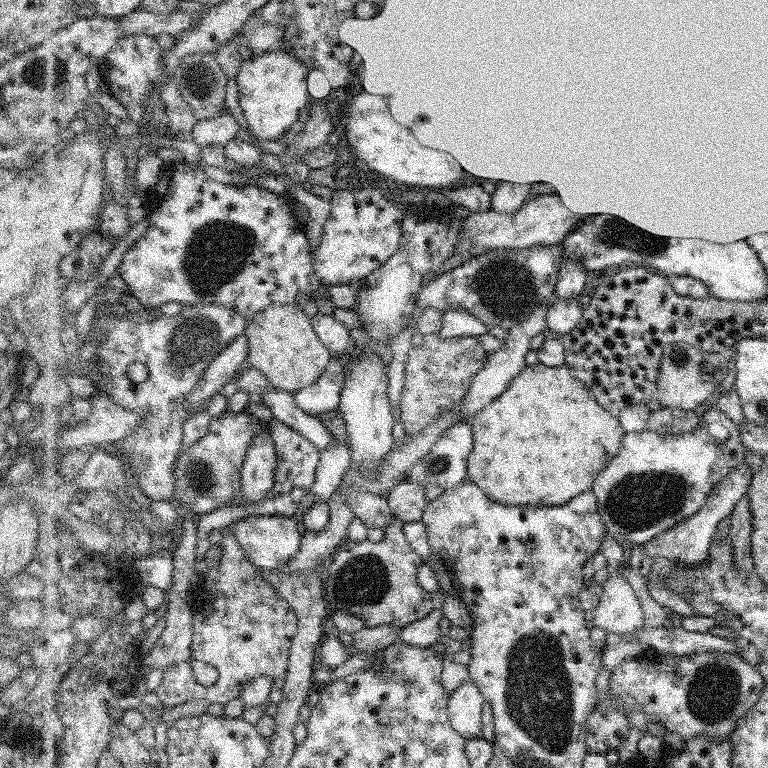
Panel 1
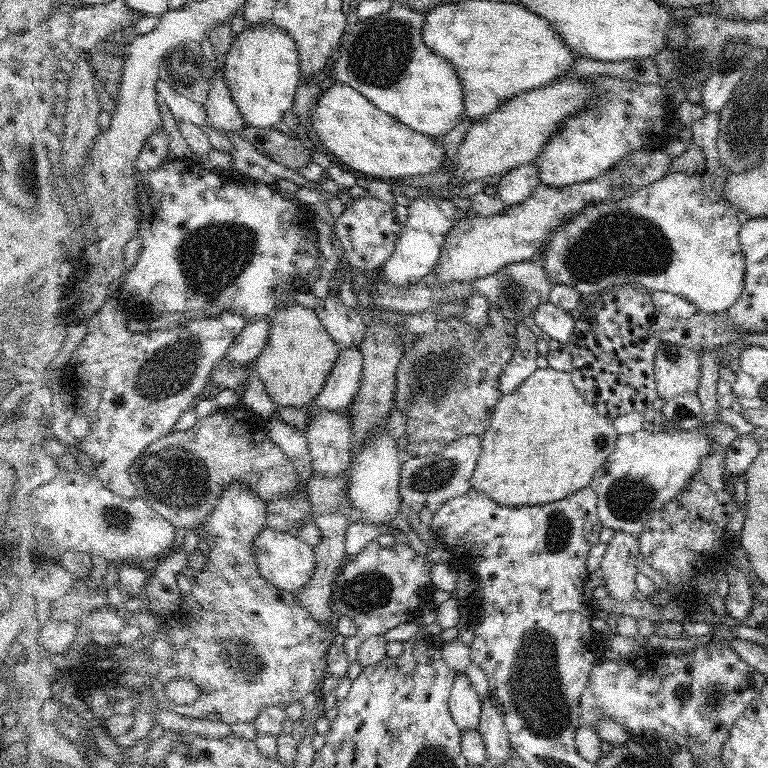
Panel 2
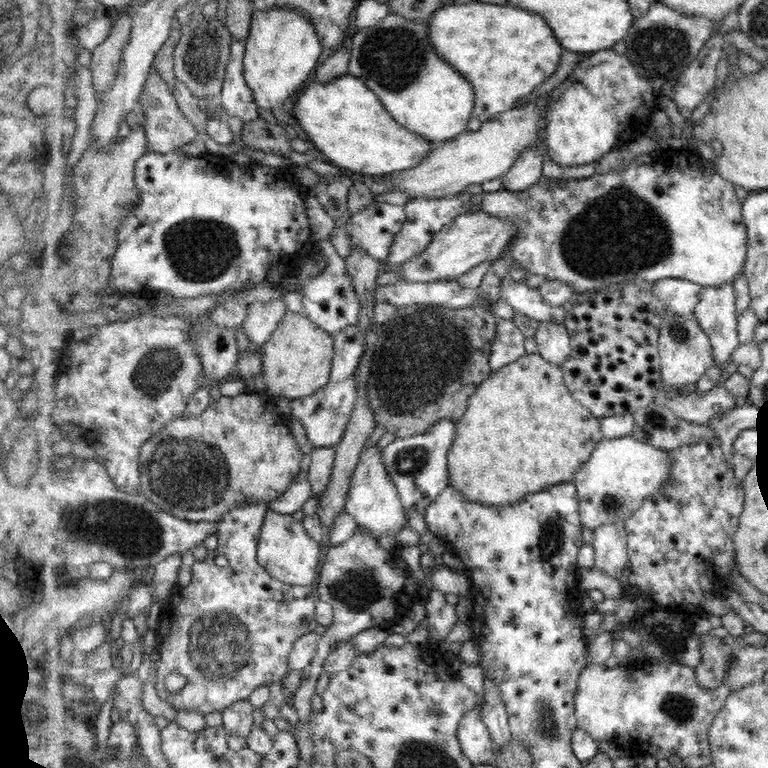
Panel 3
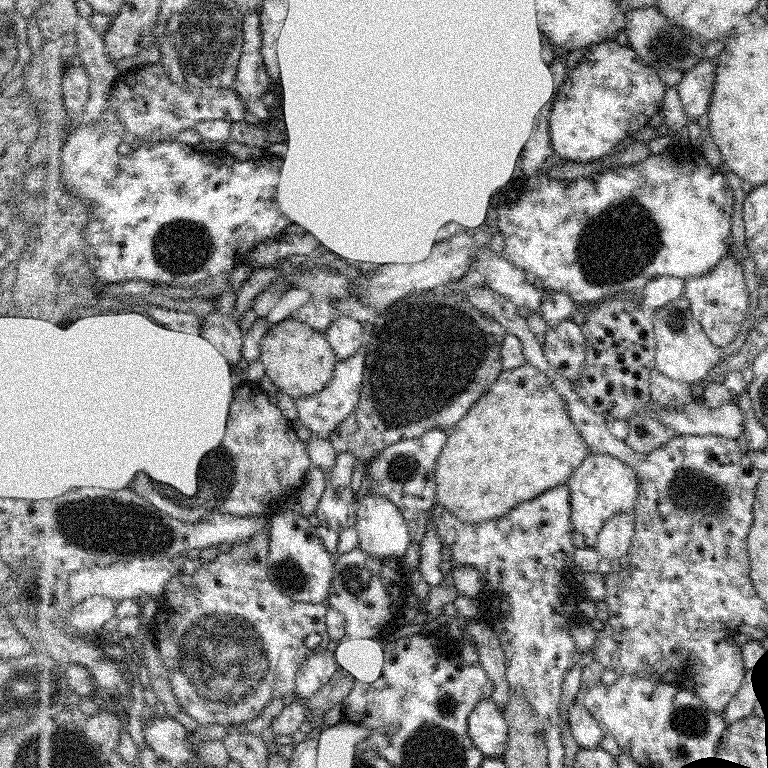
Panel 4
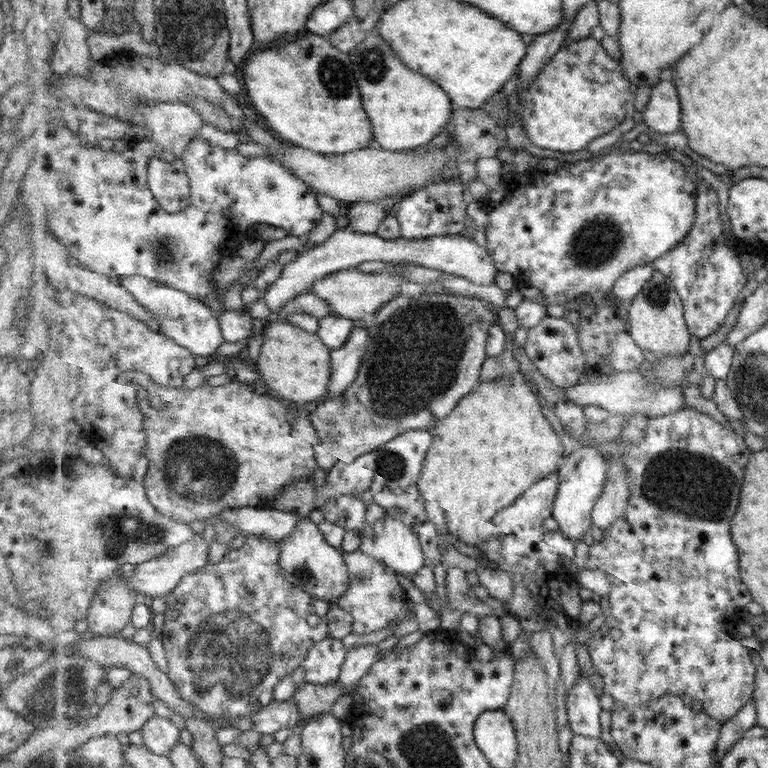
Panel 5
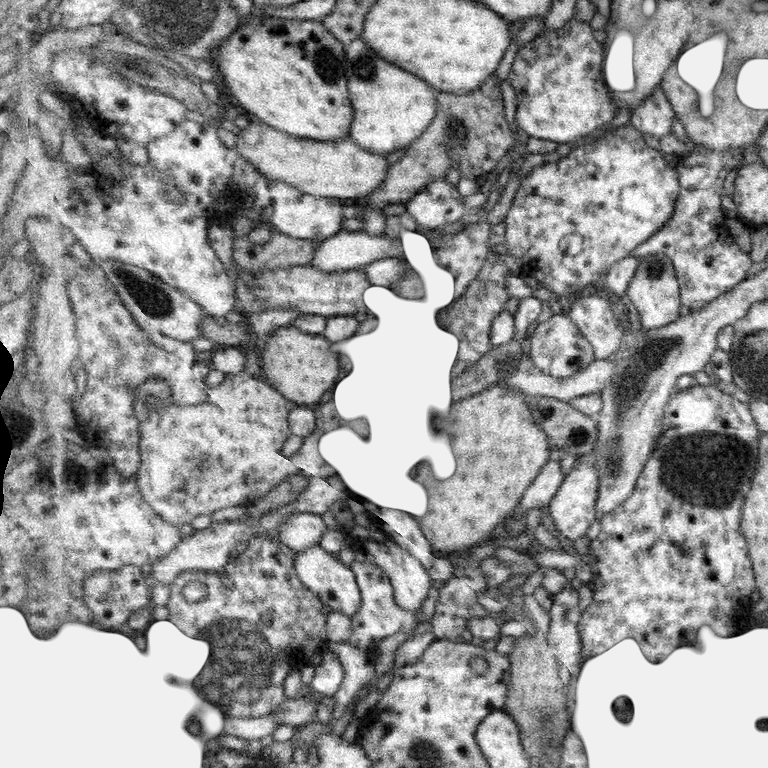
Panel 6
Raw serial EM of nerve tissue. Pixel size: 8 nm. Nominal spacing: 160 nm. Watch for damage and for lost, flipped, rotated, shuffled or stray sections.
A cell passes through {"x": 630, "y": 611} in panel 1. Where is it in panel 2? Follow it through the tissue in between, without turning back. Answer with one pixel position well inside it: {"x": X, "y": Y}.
{"x": 619, "y": 565}

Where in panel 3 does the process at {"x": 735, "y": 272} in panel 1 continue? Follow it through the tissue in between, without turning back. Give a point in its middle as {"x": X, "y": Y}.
{"x": 682, "y": 219}

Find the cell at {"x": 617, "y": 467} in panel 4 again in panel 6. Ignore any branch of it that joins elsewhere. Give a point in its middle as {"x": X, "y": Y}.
{"x": 575, "y": 506}

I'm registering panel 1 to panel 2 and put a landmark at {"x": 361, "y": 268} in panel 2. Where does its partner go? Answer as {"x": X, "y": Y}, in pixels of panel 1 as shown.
{"x": 349, "y": 273}

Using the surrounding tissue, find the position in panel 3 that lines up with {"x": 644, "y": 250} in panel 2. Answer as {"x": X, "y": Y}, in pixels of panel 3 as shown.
{"x": 651, "y": 235}

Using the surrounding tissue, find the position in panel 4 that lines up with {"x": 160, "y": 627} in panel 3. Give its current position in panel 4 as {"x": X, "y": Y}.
{"x": 161, "y": 624}

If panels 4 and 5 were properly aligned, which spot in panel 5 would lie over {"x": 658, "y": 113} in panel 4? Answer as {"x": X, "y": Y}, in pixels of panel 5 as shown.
{"x": 635, "y": 113}

